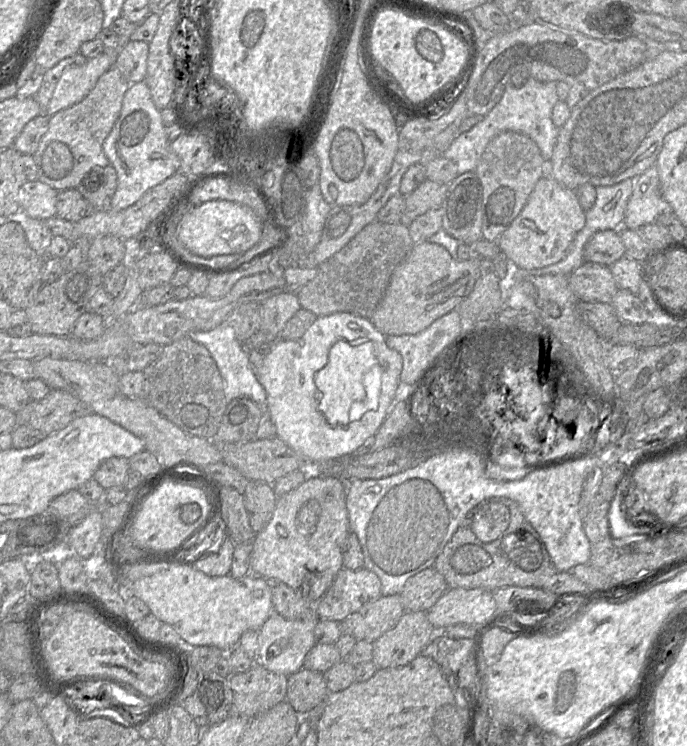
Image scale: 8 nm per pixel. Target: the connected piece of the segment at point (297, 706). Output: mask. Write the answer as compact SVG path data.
M303 667L288 677L286 700L301 716L325 701L327 694L328 689L321 672Z

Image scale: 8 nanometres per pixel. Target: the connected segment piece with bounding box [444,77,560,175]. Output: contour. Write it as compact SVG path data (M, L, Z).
M530 77L523 86L517 88L512 85L510 79L510 81L506 85L506 89L500 102L487 115L485 115L480 122L478 122L468 131L458 136L452 142L450 147L444 152L444 157L456 163L459 175L466 172L475 171L488 143L501 132L515 131L530 137L539 147L545 162L549 163L553 154L554 147L557 143L560 129L556 127L552 121L553 107L559 101L559 97L557 94L557 83L558 82L554 81L540 82Z

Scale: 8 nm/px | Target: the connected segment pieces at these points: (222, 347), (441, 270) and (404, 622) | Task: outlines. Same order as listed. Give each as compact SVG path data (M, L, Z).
M222 323L212 330L190 332L188 337L203 345L211 354L223 379L228 403L235 398L247 397L265 409L266 391L258 381L255 370L250 364L248 351L244 349L243 343L238 341L234 329L230 325Z
M416 243L394 270L383 299L368 319L385 336L420 333L438 318L456 310L479 277L480 259L459 260L439 244Z
M405 612L392 629L373 642L372 662L378 669L404 666L424 651L436 633L427 612Z

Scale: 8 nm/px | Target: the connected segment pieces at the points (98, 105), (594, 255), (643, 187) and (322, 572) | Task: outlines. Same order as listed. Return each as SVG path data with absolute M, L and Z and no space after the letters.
M114 66L79 103L49 116L49 125L33 154L37 179L57 192L77 189L93 168L109 165L103 143L119 117L129 83Z
M603 230L595 233L584 247L585 262L610 266L626 254L620 230Z
M657 166L633 179L634 188L627 203L623 228L639 230L656 222L657 218L670 208L662 194Z
M309 474L297 488L278 497L273 516L252 541L250 572L271 583L284 583L312 603L317 603L343 568L344 543L350 533L346 507L346 482L339 476Z

